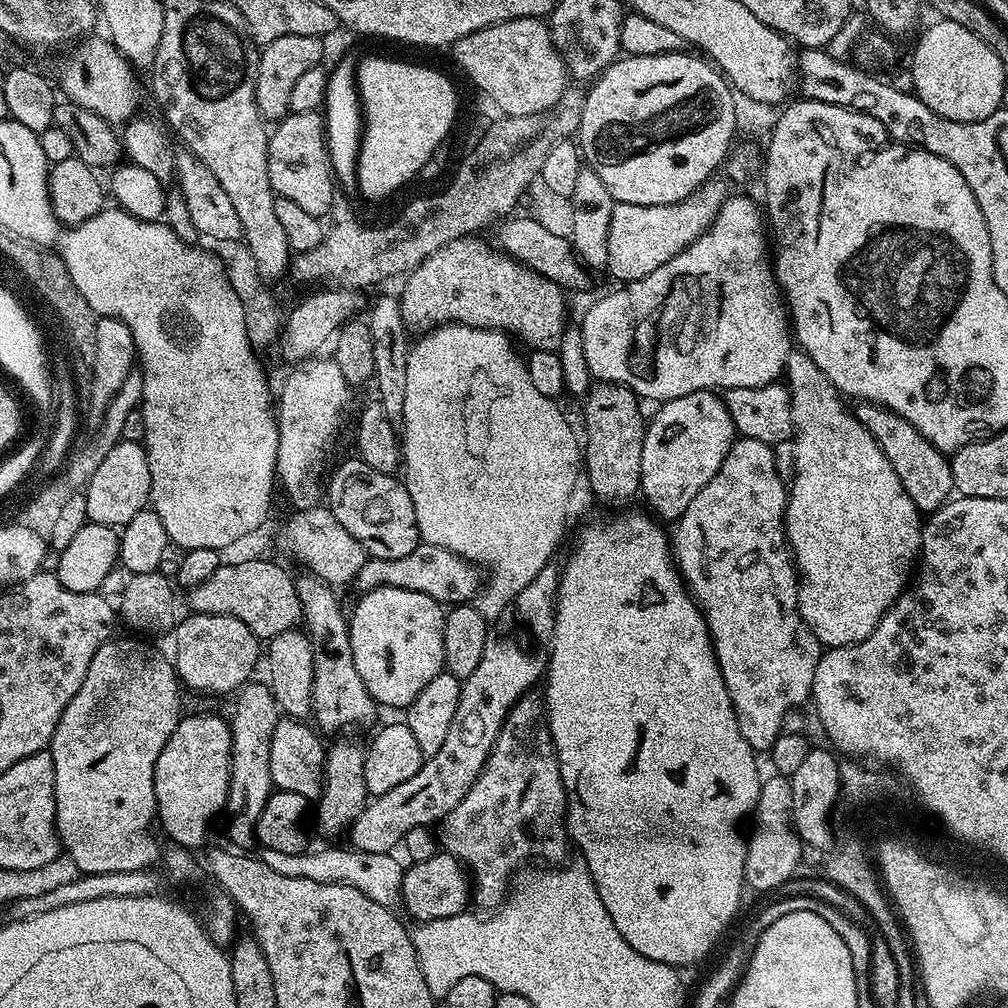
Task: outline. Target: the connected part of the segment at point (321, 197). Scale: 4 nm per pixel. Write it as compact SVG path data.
M289 112L283 120L271 129L268 137L268 169L270 186L277 196L290 198L302 210L321 218L332 208L332 195L338 192L334 183L331 159L328 157L327 138L325 136L325 117L320 112Z

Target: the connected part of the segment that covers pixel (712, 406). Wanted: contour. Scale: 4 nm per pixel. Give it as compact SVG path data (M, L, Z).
M715 391L695 392L686 394L682 398L663 401L660 408L653 414L652 420L647 421L645 430L645 441L642 442L642 468L639 495L649 504L647 507L661 521L679 521L680 515L694 502L698 490L718 474L726 454L730 450L733 440L737 439L738 433L734 422L730 418L730 410L726 410L723 395Z

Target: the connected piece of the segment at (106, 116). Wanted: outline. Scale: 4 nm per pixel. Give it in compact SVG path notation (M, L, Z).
M89 35L87 38L81 39L75 45L76 48L64 61L60 64L60 84L58 80L58 88L61 93L64 92L69 101L78 106L82 106L86 110L96 112L102 119L107 120L113 126L124 126L137 115L136 107L140 104L140 84L136 81L138 76L137 69L133 68L123 54L115 47L112 41L103 35Z

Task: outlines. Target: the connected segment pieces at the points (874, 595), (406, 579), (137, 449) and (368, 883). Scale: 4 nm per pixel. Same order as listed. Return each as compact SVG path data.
M793 350L788 356L784 367L786 387L792 399L792 427L794 429L794 458L796 459L796 470L790 477L788 488L788 505L784 515L784 533L788 539L788 546L792 550L792 559L796 566L798 579L800 581L800 616L806 622L806 626L818 638L818 642L825 648L845 648L851 644L862 642L874 634L878 622L883 618L885 612L892 609L892 605L903 594L910 583L910 577L914 572L914 565L920 555L920 538L922 535L922 514L910 502L910 494L902 486L898 474L894 474L894 466L890 466L890 458L882 454L876 439L870 434L862 422L858 422L855 414L847 408L845 397L837 392L830 378L814 366L814 362L802 350Z
M419 544L410 554L402 558L369 558L356 576L355 587L360 587L361 593L369 592L371 588L397 588L398 590L414 590L418 594L426 594L434 598L441 606L455 606L471 601L482 587L482 572L475 564L466 558L433 544Z
M121 440L102 458L98 470L88 479L83 489L86 498L88 518L94 524L122 526L144 508L149 507L152 498L150 462L143 443L135 440Z
M345 846L345 848L320 848L317 852L309 850L298 854L281 854L278 850L261 847L258 857L266 866L270 866L270 870L286 874L286 878L310 878L314 882L327 884L349 884L354 886L354 890L362 890L366 898L374 898L374 902L387 908L392 908L400 900L400 883L404 877L405 865L399 864L392 852L370 854Z

